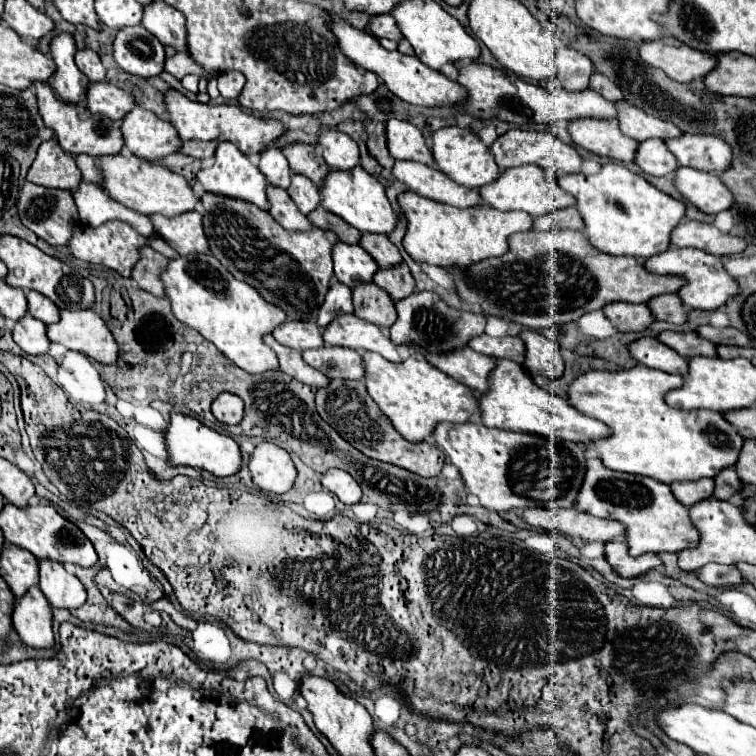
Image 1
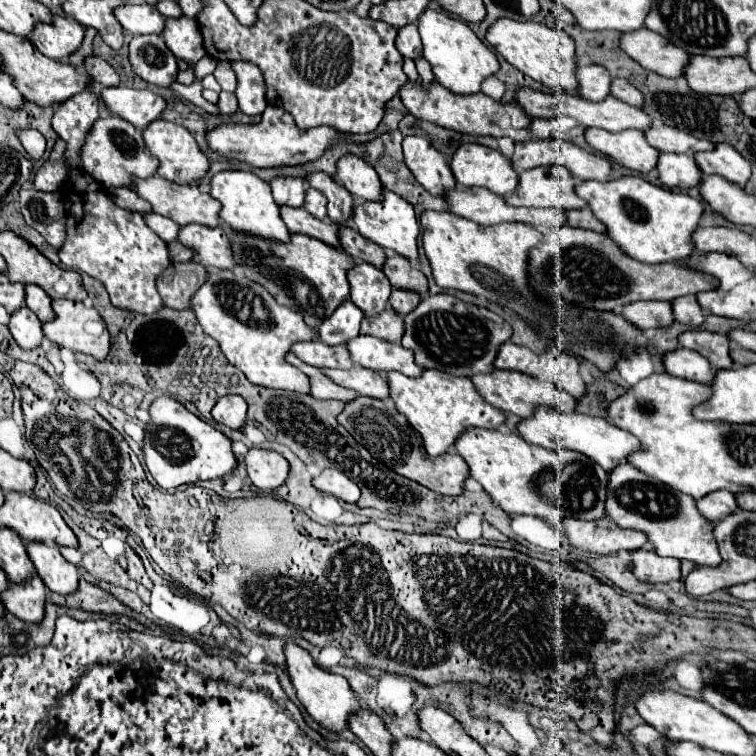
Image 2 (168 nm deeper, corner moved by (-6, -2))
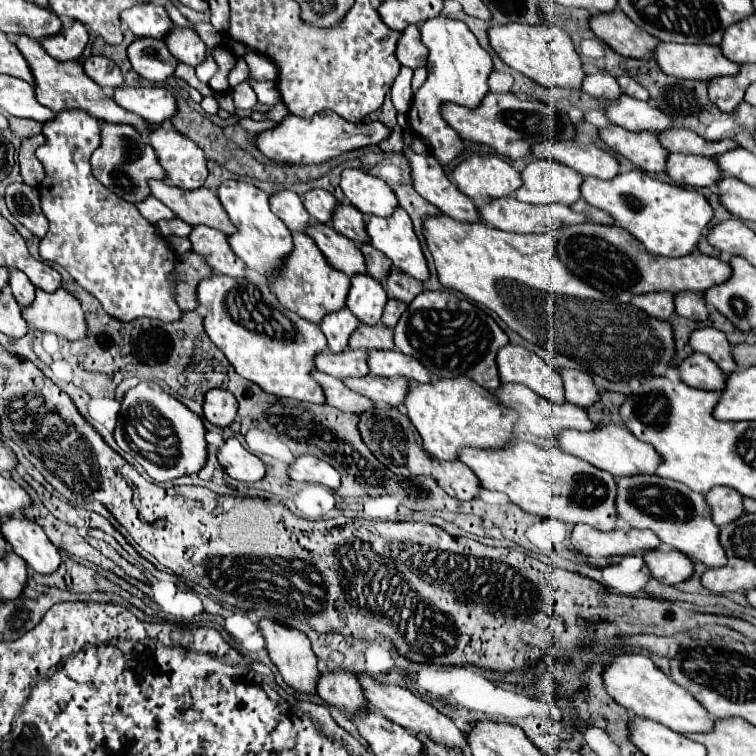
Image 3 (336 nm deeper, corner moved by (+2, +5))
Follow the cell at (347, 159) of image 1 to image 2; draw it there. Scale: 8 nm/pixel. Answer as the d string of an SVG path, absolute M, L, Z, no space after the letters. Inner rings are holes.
M343 155L337 161L337 179L347 191L357 195L361 201L375 201L381 195L381 181L377 171L357 155Z

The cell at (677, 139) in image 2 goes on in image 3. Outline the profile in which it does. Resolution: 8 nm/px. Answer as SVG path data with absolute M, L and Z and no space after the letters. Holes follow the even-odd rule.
M673 128L665 134L659 134L661 144L665 144L665 148L669 152L681 152L681 154L699 154L699 156L719 156L723 152L735 150L739 148L739 144L735 140L719 140L719 142L709 142L703 136L689 132L685 128Z

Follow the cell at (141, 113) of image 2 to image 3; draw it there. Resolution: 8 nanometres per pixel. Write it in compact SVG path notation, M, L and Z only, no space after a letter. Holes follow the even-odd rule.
M117 88L113 98L121 108L139 114L151 124L163 124L177 114L177 100L167 88Z

